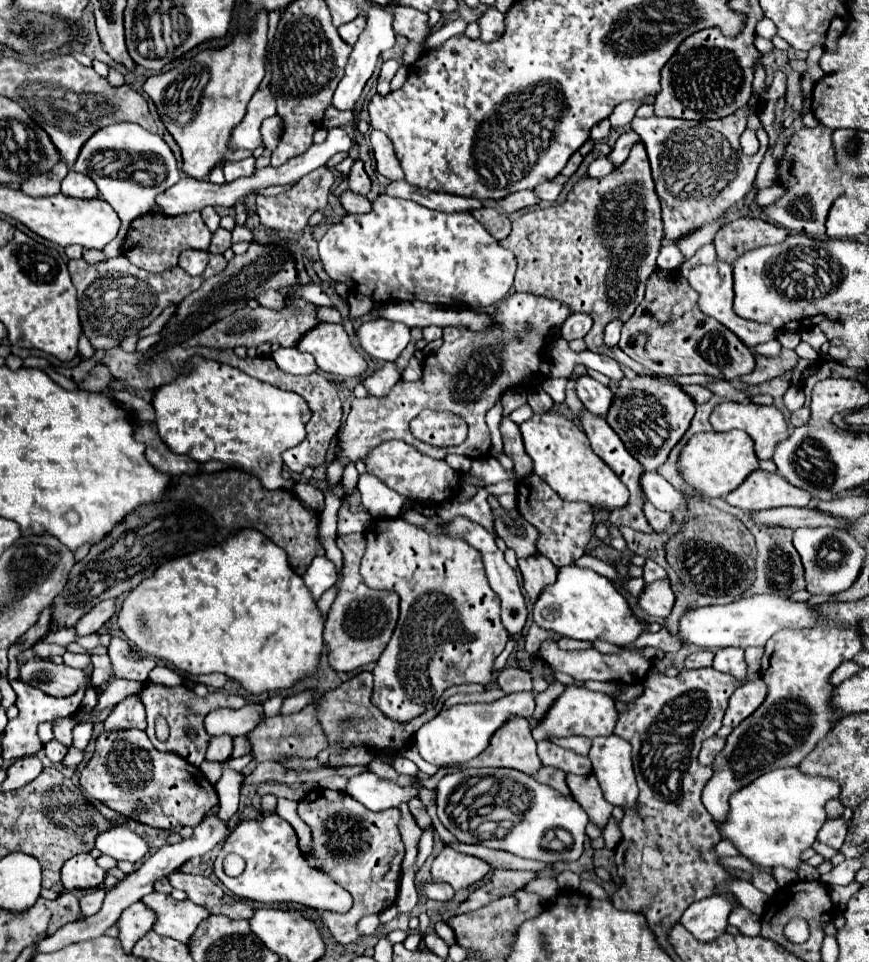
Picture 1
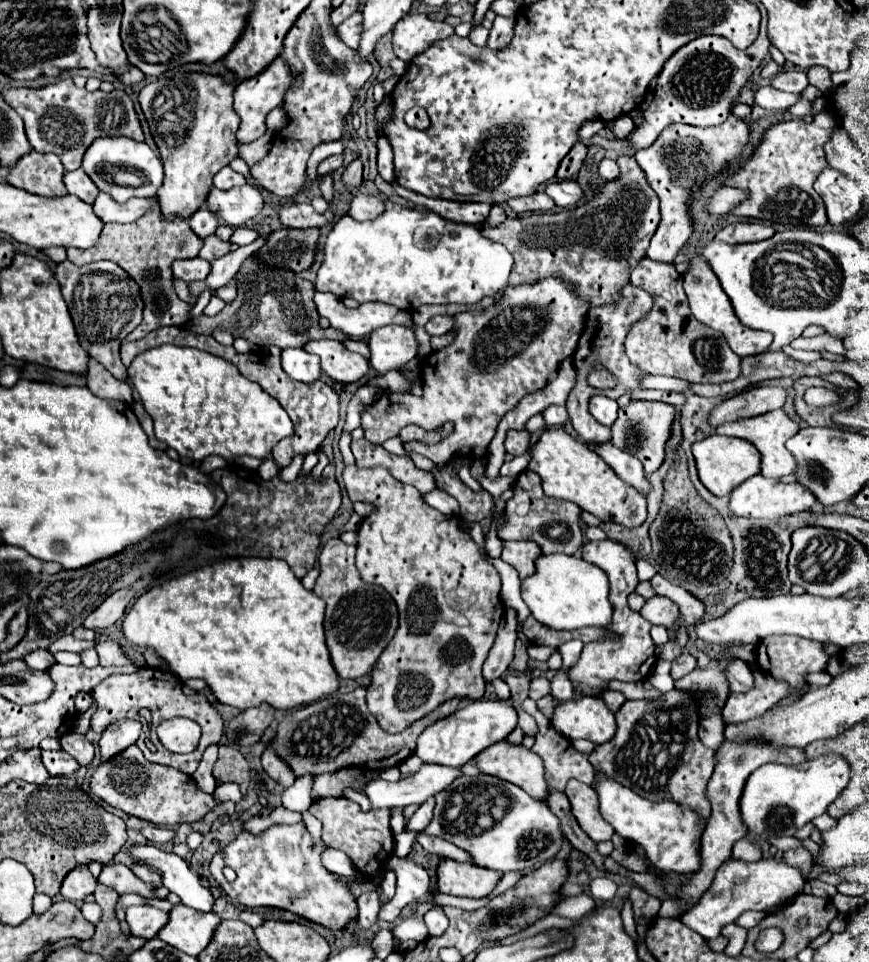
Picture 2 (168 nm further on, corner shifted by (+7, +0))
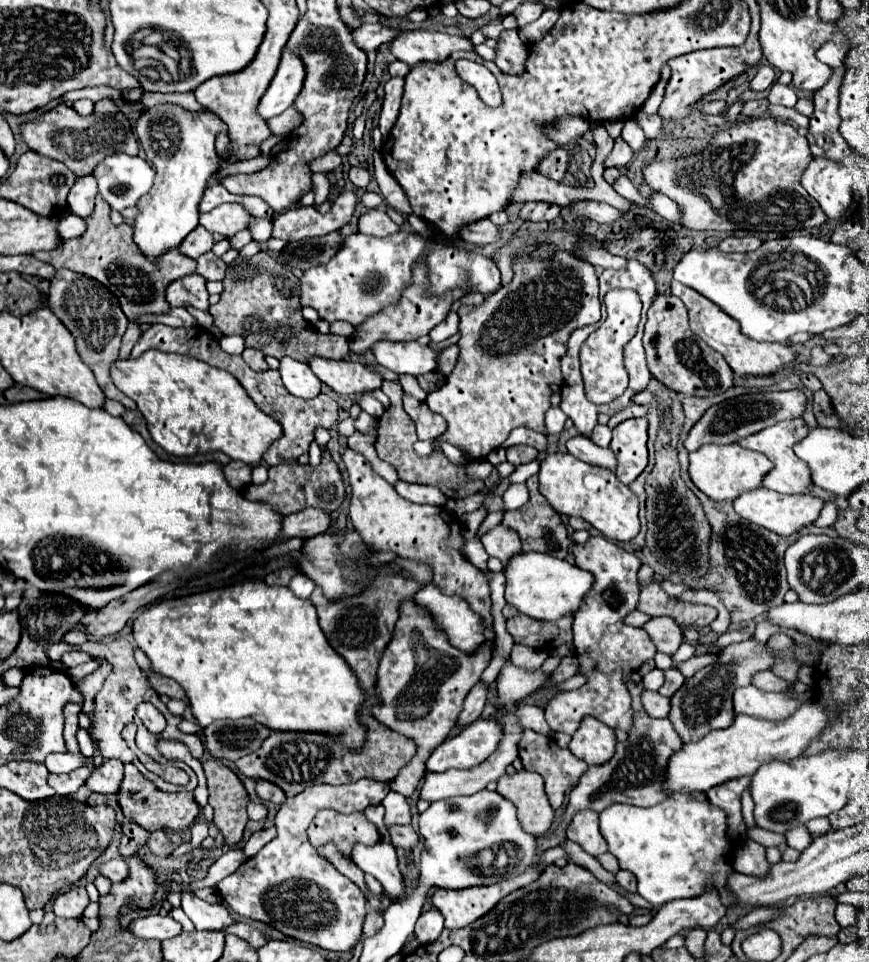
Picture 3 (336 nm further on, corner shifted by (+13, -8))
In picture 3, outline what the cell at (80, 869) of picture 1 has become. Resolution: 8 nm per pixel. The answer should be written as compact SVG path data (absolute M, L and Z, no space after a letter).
M78 884L54 900L52 912L60 918L82 918L82 912L86 910L88 902L90 900L88 900L86 888L82 884Z

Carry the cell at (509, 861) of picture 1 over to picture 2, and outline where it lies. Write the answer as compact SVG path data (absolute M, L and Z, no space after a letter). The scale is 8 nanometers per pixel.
M418 836L418 844L430 852L436 854L440 858L450 858L450 860L458 860L458 862L470 862L470 854L466 854L466 850L458 850L458 846L454 846L452 842L446 842L442 838L436 836Z

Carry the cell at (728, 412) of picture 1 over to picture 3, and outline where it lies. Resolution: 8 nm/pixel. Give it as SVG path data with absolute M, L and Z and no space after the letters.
M802 418L796 420L788 420L788 422L778 422L766 430L762 430L760 434L752 434L748 438L742 438L740 444L748 450L758 450L764 456L768 456L774 462L774 470L770 474L766 474L764 478L764 486L782 494L806 494L812 490L812 478L810 478L810 470L808 464L802 462L800 458L796 458L792 446L796 442L800 442L802 438L806 438L808 434L808 426Z

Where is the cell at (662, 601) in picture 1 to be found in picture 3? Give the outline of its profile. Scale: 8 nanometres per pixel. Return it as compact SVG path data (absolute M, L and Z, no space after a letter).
M668 616L652 618L644 628L650 634L652 642L656 644L658 652L664 652L668 656L674 656L676 650L680 648L680 644L684 642L680 626L672 618L668 618Z

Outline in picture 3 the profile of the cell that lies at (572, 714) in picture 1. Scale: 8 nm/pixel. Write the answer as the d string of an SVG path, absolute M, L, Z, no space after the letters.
M584 718L578 732L572 736L570 752L590 766L600 766L616 752L616 734L596 718Z

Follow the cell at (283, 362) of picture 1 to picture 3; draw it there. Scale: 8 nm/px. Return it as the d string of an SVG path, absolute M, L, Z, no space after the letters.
M282 358L280 360L280 374L282 374L284 386L294 396L310 400L320 394L322 382L316 378L316 374L310 370L308 364L298 362L294 358Z

